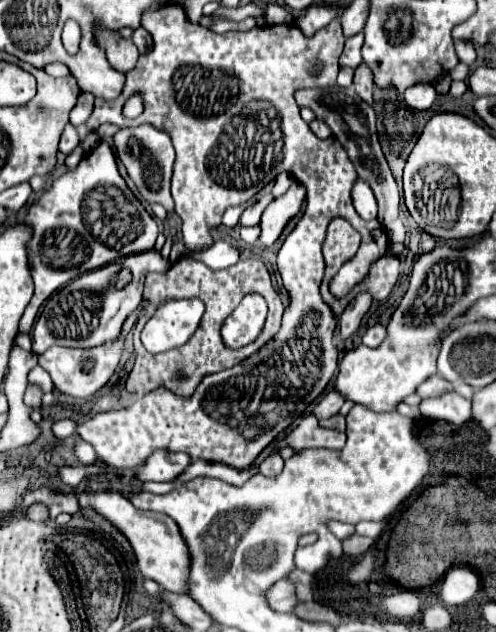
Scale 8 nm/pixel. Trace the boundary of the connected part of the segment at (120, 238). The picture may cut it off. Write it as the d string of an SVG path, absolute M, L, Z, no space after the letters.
M99 142L99 146L87 152L73 170L59 176L29 208L25 222L33 226L29 262L35 294L21 318L19 332L29 332L33 328L41 304L55 290L63 288L79 274L101 268L129 254L151 250L159 234L157 222L149 216L119 174L115 150L107 142Z

